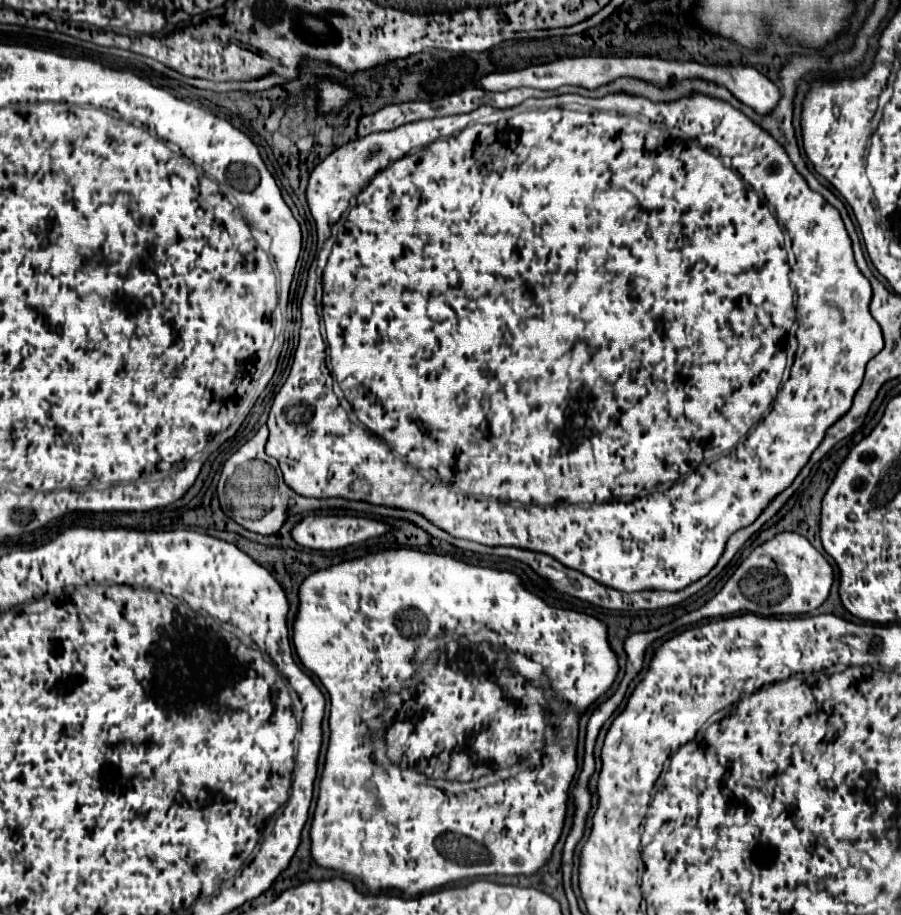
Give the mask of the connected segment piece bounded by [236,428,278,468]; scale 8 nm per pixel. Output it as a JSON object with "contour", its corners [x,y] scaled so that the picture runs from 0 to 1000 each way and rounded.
{"contour":[[[291,468],[277,483],[273,483],[262,496],[275,496],[277,503],[293,503],[295,507],[300,507],[300,511],[309,511],[309,505],[293,494],[293,483],[295,483],[295,470]]]}

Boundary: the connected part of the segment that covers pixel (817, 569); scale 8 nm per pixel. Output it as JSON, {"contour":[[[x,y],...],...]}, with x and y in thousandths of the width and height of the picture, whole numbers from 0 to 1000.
{"contour":[[[868,581],[837,599],[835,605],[817,621],[817,625],[804,638],[804,643],[775,669],[766,671],[764,680],[772,673],[775,678],[779,678],[810,673],[819,669],[839,669],[844,673],[899,671],[917,658],[923,638],[926,623],[919,612],[899,595],[899,590],[883,581]]]}

